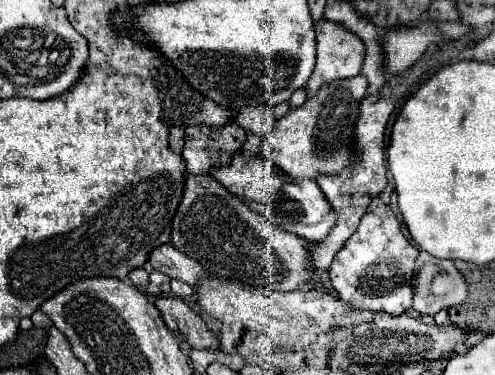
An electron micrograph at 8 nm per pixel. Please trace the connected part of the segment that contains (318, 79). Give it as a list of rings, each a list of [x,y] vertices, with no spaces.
[[[321,19],[315,25],[315,33],[317,33],[317,63],[315,63],[315,69],[309,77],[309,81],[307,81],[307,95],[315,95],[315,91],[323,83],[359,75],[363,59],[365,59],[365,43],[361,41],[361,37],[357,33],[349,31],[347,27],[343,27],[341,23]]]

